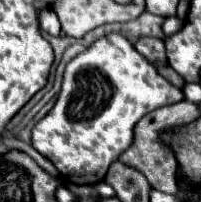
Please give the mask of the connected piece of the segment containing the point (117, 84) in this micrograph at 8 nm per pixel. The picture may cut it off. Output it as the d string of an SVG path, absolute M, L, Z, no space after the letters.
M109 33L97 39L73 61L69 61L69 65L65 67L61 93L53 109L35 123L31 143L57 167L63 179L77 185L93 185L105 179L109 165L133 143L133 129L141 117L163 105L171 105L183 99L183 91L171 85L165 77L161 77L159 71L133 47L133 43L125 35Z

